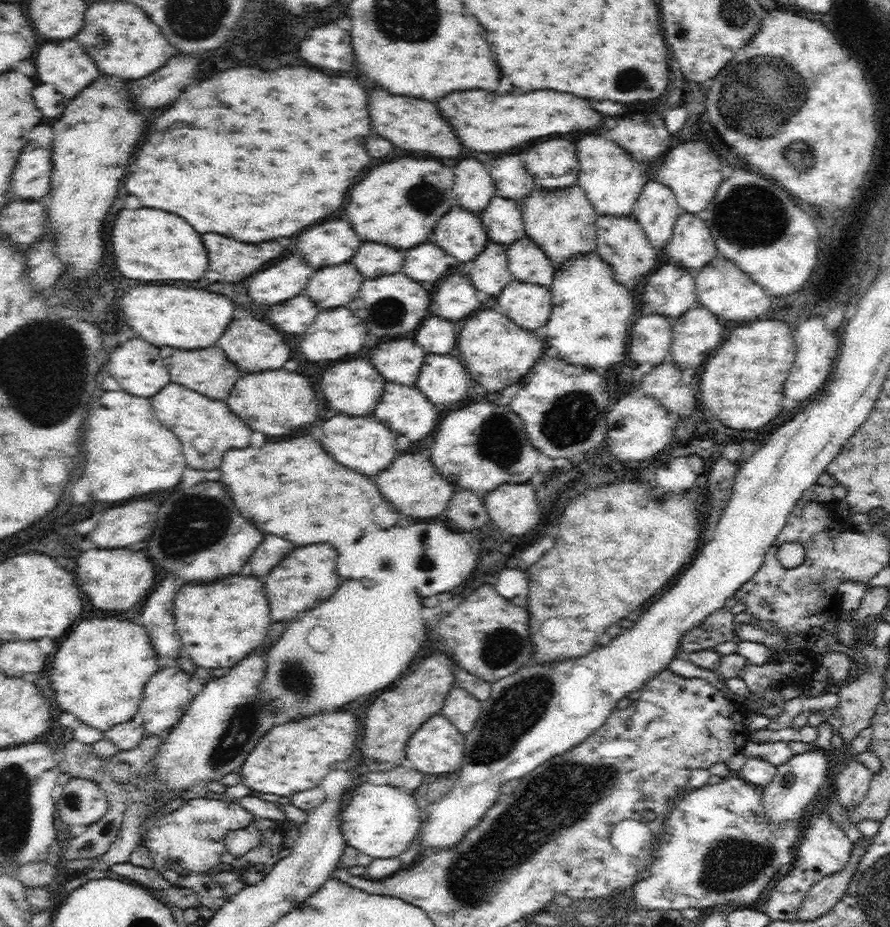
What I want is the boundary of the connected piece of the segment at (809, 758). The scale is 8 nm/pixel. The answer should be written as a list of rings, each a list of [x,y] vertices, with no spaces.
[[[817,748],[801,754],[792,755],[792,758],[777,767],[775,778],[762,791],[762,809],[767,822],[772,824],[788,824],[794,822],[806,808],[816,801],[816,794],[821,786],[831,784],[832,769],[829,766],[830,758],[827,750]]]

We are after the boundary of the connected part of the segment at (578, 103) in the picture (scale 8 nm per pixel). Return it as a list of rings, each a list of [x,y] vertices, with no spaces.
[[[466,90],[452,92],[436,100],[440,116],[448,120],[454,134],[464,148],[478,152],[492,150],[512,150],[524,142],[534,142],[550,134],[582,132],[582,128],[600,126],[600,114],[588,106],[586,100],[576,96],[566,96],[550,90],[534,90],[528,94],[496,94],[486,90]]]

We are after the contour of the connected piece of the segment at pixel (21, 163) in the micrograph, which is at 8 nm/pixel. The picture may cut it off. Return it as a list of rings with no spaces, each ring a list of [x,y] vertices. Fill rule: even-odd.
[[[36,142],[24,146],[10,180],[14,199],[47,199],[53,172],[51,156],[50,148]]]

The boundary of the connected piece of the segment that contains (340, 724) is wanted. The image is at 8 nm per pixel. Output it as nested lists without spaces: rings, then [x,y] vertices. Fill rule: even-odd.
[[[322,712],[310,718],[288,720],[274,726],[251,748],[239,768],[241,784],[259,793],[291,798],[304,788],[314,788],[320,780],[352,754],[356,744],[358,722],[350,712]]]

